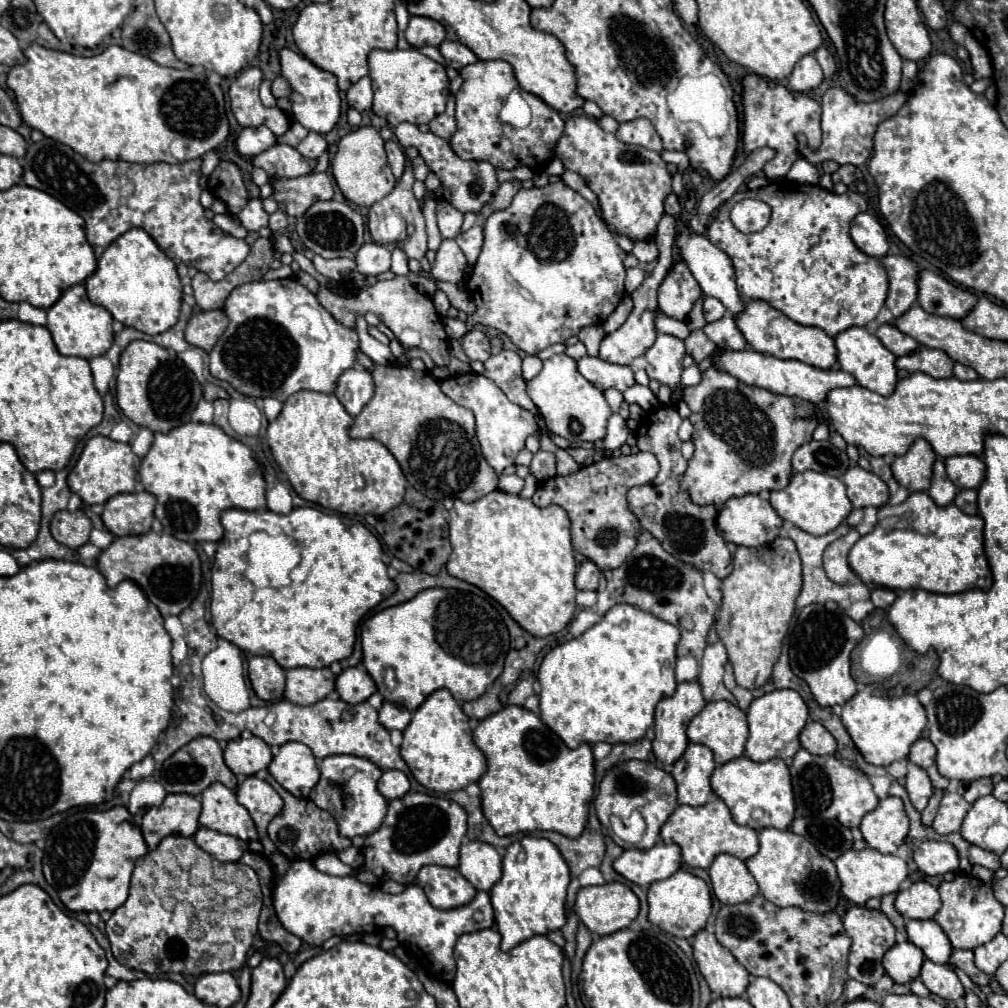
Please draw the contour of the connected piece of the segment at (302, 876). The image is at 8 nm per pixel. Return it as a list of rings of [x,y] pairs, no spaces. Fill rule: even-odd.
[[[293,861],[285,877],[273,893],[273,907],[281,925],[303,939],[307,945],[319,947],[329,937],[351,933],[377,933],[383,927],[393,927],[401,945],[417,957],[419,965],[435,979],[451,985],[455,977],[453,947],[459,935],[493,927],[493,907],[489,893],[479,891],[471,903],[455,909],[437,909],[417,883],[407,885],[399,895],[383,893],[375,885],[365,885],[355,877],[333,877],[315,869],[309,861]]]

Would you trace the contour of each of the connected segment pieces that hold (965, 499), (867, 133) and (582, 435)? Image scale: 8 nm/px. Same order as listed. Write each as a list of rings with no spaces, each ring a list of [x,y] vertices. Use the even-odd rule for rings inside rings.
[[[975,489],[959,491],[955,497],[955,505],[967,515],[977,515],[977,491]]]
[[[831,87],[823,99],[821,99],[821,107],[823,107],[823,115],[821,115],[821,131],[823,131],[823,143],[817,151],[807,153],[807,161],[813,165],[821,165],[823,161],[837,161],[839,165],[863,165],[869,157],[871,157],[871,149],[873,149],[873,133],[877,129],[877,125],[883,119],[893,117],[893,113],[899,111],[899,107],[907,101],[907,93],[903,91],[895,91],[889,97],[881,97],[881,101],[871,101],[871,103],[863,103],[857,101],[853,95],[849,95],[845,89],[841,87]]]
[[[565,353],[553,355],[551,359],[543,361],[543,369],[537,377],[527,381],[527,393],[533,403],[539,407],[547,427],[569,441],[597,441],[605,437],[605,427],[609,417],[613,415],[605,395],[589,383],[577,371],[577,361],[567,357]]]

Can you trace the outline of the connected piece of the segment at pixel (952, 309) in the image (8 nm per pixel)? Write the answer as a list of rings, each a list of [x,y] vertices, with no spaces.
[[[922,269],[919,273],[919,305],[933,315],[963,319],[977,303],[977,295],[963,291],[941,275]]]

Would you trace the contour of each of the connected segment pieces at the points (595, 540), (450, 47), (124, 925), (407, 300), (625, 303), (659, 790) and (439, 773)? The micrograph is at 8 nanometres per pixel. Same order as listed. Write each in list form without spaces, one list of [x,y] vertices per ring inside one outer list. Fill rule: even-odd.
[[[637,453],[629,457],[609,457],[599,463],[581,467],[577,473],[565,477],[551,477],[539,485],[533,495],[537,507],[551,503],[563,507],[571,519],[571,535],[575,551],[591,559],[599,569],[617,569],[623,565],[627,555],[635,549],[641,525],[637,517],[627,511],[627,491],[635,485],[651,483],[659,473],[659,461],[653,453]]]
[[[443,41],[441,47],[439,47],[441,55],[445,57],[445,65],[447,67],[453,67],[453,69],[463,69],[465,65],[471,65],[471,63],[477,63],[477,55],[465,47],[463,43],[455,43],[455,41]]]
[[[169,835],[155,851],[137,859],[131,891],[127,901],[113,911],[107,919],[107,939],[111,951],[121,965],[127,965],[149,975],[159,973],[221,973],[237,971],[245,959],[247,951],[257,933],[257,919],[261,911],[261,887],[257,873],[243,863],[221,863],[209,853],[205,853],[191,837]],[[155,857],[165,857],[165,869]]]
[[[395,275],[389,281],[377,281],[371,287],[363,287],[363,289],[349,289],[345,293],[333,293],[329,289],[321,289],[317,293],[319,303],[335,317],[335,321],[339,321],[345,327],[355,327],[355,317],[357,315],[365,315],[367,311],[373,311],[395,335],[401,335],[403,329],[415,329],[421,333],[421,349],[429,353],[429,357],[435,361],[435,365],[439,367],[447,367],[449,365],[449,339],[447,333],[443,329],[443,321],[437,315],[433,301],[419,293],[415,289],[415,285],[411,285],[411,281],[405,275]]]
[[[625,295],[623,301],[621,301],[621,305],[619,305],[619,307],[617,307],[617,309],[603,321],[603,329],[605,329],[605,333],[609,335],[609,333],[617,331],[617,329],[625,323],[625,319],[629,317],[631,309],[633,309],[633,301],[631,301],[629,295]]]
[[[627,761],[627,763],[617,763],[615,767],[611,767],[607,771],[607,775],[603,777],[603,781],[599,785],[599,795],[595,799],[597,817],[605,829],[609,829],[611,815],[627,817],[633,809],[641,811],[641,815],[647,823],[647,831],[643,835],[641,849],[649,849],[659,841],[659,831],[661,831],[663,823],[669,819],[669,815],[675,811],[675,807],[677,807],[677,789],[675,789],[673,777],[663,769],[657,769],[649,761]]]
[[[439,689],[413,713],[409,727],[403,731],[401,757],[409,765],[413,777],[427,789],[449,793],[465,789],[469,783],[481,779],[487,771],[487,761],[481,749],[473,743],[469,717],[447,689]]]

